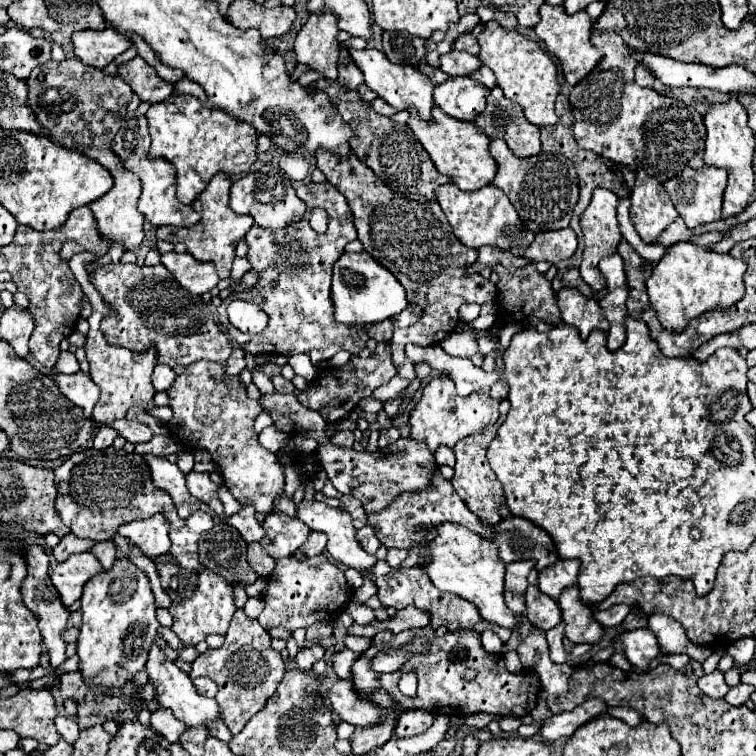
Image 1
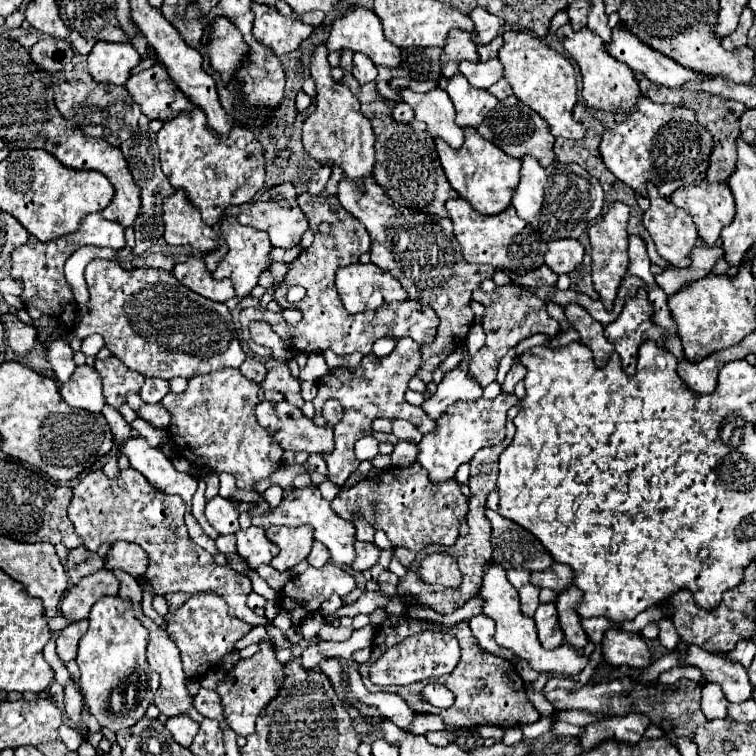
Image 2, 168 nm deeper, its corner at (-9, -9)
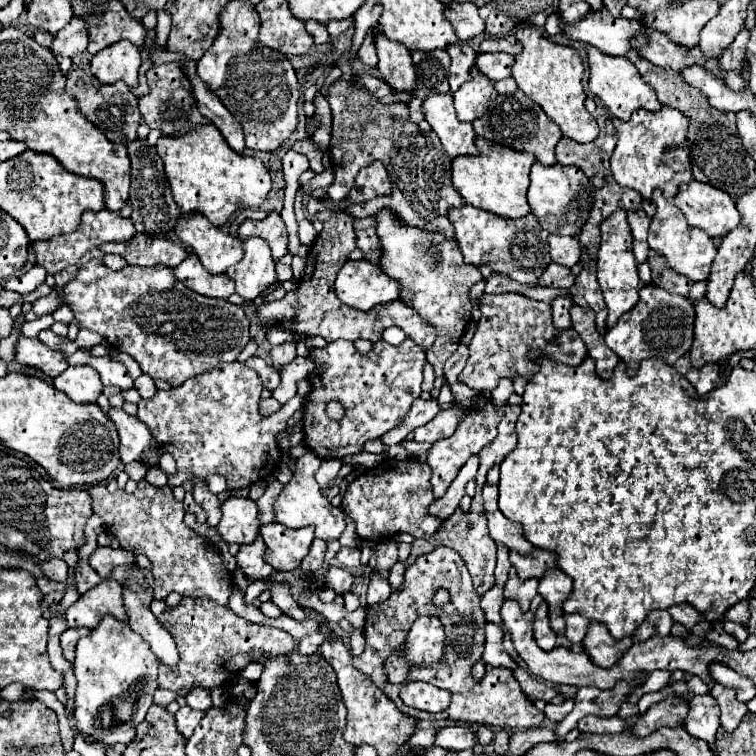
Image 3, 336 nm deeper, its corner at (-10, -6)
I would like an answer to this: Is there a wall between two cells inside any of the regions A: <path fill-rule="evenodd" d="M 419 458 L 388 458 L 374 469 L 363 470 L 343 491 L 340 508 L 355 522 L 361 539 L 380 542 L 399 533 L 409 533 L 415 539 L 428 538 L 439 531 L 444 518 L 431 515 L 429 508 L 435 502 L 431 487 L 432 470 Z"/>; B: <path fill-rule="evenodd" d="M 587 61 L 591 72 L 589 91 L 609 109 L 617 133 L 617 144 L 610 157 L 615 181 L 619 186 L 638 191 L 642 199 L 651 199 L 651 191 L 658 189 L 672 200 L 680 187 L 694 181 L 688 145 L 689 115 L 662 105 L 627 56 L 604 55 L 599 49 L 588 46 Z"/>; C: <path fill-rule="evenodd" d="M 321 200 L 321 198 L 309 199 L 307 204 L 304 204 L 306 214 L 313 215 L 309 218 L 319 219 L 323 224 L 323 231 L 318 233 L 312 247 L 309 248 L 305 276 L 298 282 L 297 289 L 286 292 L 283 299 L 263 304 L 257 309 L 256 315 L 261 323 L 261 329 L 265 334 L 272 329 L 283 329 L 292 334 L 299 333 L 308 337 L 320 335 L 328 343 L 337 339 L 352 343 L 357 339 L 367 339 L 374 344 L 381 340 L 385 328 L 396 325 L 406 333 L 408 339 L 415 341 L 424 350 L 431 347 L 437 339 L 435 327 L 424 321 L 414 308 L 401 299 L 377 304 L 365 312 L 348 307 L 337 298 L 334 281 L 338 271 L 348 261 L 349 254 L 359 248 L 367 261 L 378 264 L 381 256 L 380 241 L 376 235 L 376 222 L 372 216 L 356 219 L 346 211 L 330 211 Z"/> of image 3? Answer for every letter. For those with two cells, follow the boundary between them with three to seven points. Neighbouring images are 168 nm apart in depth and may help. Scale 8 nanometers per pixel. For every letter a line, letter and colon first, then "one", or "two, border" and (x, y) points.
A: one
B: two, border (662, 106), (653, 111), (646, 108), (638, 108), (626, 120), (612, 116)
C: two, border (354, 218), (353, 229), (358, 247)

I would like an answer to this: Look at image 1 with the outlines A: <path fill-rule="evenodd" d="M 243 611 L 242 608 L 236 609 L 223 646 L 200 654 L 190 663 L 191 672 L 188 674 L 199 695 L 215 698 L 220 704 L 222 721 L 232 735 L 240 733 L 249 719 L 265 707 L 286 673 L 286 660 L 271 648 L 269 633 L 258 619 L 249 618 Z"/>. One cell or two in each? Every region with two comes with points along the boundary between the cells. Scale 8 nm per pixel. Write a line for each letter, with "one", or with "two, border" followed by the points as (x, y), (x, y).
A: two, border (192, 680), (199, 676), (206, 676), (211, 679), (217, 687), (215, 697)

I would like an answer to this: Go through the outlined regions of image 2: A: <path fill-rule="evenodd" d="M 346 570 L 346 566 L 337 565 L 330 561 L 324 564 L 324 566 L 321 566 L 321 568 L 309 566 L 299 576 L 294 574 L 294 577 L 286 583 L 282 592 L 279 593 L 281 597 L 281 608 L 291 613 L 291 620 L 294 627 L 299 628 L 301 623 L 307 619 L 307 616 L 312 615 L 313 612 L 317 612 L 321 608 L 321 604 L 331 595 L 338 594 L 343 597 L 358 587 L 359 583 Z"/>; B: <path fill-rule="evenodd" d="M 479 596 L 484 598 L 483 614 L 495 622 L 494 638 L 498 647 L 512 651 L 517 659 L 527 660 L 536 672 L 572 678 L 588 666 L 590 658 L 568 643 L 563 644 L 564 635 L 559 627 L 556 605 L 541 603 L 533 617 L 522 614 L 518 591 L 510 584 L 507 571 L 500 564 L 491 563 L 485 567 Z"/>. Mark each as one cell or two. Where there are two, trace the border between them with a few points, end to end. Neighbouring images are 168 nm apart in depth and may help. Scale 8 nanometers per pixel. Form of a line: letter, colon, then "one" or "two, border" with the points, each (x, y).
A: one
B: two, border (533, 616), (537, 640), (546, 649), (554, 649), (562, 642)

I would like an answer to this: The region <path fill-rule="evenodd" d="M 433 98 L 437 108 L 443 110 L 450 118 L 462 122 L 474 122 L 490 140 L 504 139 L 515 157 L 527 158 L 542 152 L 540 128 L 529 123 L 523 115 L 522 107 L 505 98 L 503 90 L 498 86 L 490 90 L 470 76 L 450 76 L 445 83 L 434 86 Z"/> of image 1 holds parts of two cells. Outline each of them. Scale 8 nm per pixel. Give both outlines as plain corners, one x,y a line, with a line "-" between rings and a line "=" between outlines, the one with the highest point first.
450,76
445,83
434,86
434,104
462,122
474,122
485,110
490,89
470,76
=
498,86
488,93
485,110
475,118
474,124
490,140
504,139
515,157
527,158
542,152
540,128
529,123
522,107
505,98

